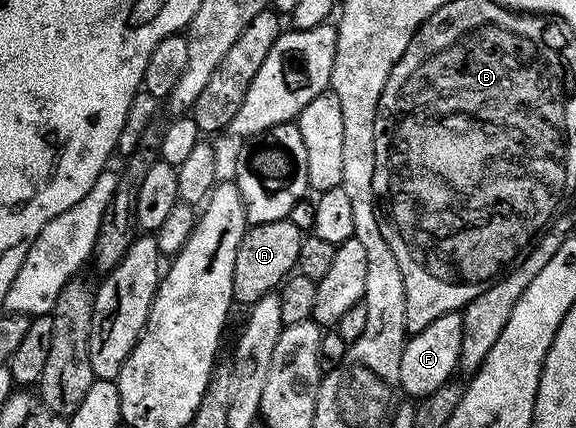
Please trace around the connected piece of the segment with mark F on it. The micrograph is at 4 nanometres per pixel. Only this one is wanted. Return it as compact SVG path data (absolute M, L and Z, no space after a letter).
M440 312L427 322L421 330L415 331L405 341L400 369L400 390L409 399L421 400L436 389L449 385L451 374L457 373L462 352L464 315L460 312Z

